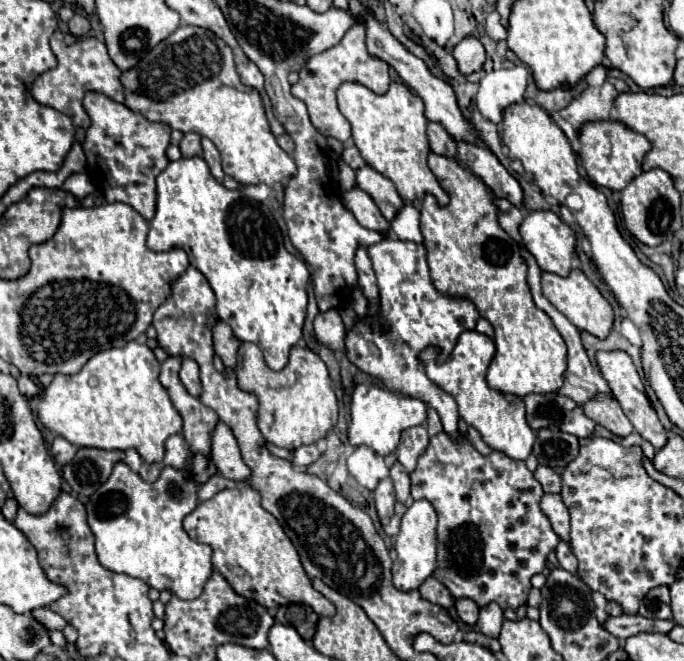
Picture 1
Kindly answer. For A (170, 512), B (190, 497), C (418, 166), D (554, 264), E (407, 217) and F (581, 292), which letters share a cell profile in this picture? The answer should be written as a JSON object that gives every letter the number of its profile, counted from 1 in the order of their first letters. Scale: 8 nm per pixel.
{"A":1,"B":1,"C":2,"D":3,"E":4,"F":5}

